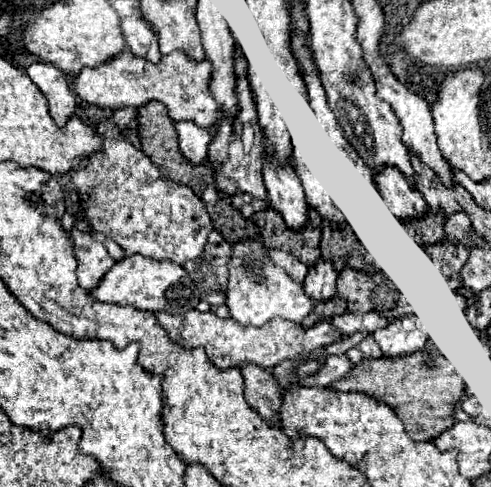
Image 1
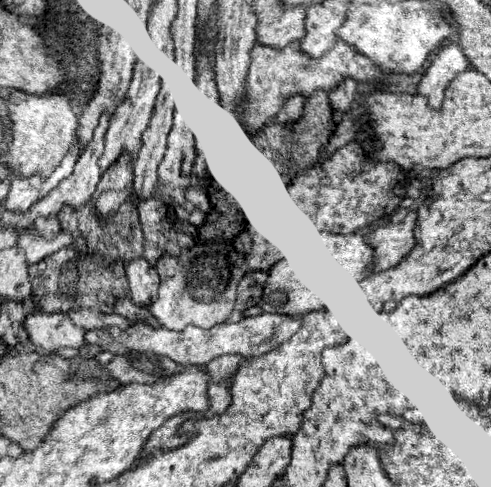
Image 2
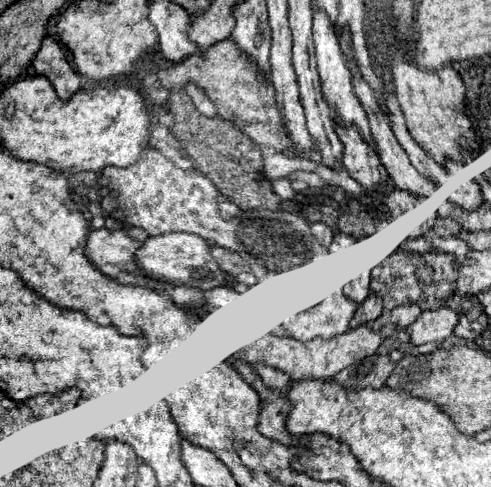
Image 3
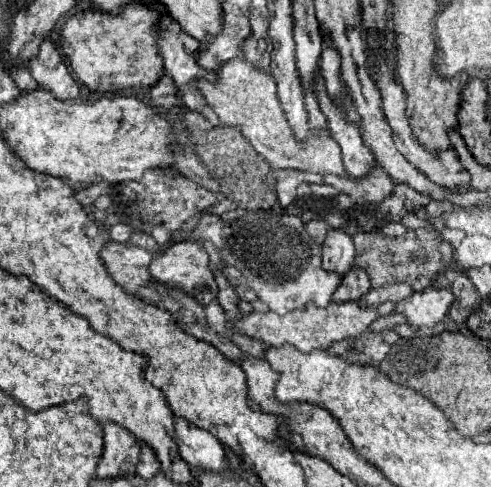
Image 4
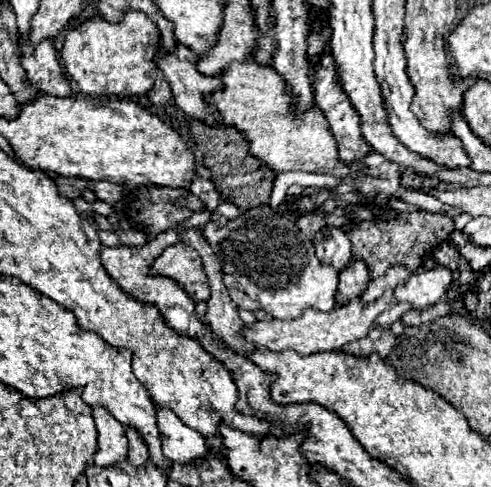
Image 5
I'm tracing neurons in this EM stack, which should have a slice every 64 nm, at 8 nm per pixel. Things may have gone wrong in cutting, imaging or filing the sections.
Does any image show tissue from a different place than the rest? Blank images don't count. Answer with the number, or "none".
none

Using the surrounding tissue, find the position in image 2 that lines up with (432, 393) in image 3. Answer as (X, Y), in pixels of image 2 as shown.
(56, 402)

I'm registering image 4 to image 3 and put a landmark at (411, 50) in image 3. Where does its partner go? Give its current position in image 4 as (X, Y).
(426, 62)

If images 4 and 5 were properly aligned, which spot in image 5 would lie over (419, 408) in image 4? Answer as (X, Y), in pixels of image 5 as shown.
(426, 405)

